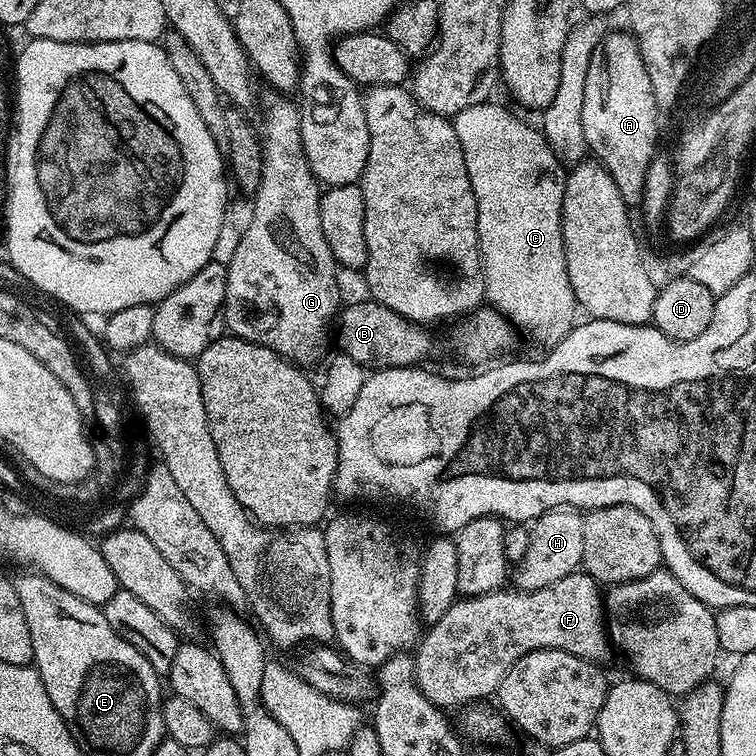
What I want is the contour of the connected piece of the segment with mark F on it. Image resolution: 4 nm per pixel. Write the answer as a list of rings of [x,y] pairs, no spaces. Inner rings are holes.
[[[574,571],[533,592],[508,591],[457,599],[419,637],[414,648],[414,683],[437,708],[459,709],[491,697],[510,666],[534,650],[566,650],[593,662],[607,658],[610,640],[602,623],[602,588],[587,572]]]

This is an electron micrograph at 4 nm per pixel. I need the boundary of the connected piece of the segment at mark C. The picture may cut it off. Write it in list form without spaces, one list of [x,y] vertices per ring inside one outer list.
[[[492,103],[475,104],[454,117],[478,206],[486,300],[519,331],[521,328],[538,343],[551,346],[571,332],[578,320],[562,238],[566,168],[539,127],[531,128],[502,105]]]

